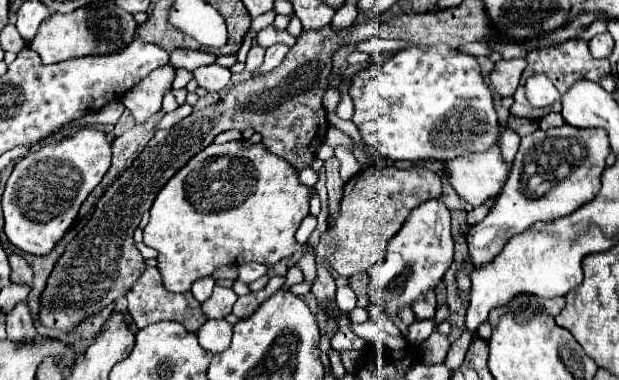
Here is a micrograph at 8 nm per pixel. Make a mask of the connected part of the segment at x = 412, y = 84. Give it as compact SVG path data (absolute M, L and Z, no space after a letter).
M410 46L384 64L372 64L370 68L356 72L348 92L354 102L352 122L358 126L364 142L392 162L446 162L466 152L486 150L488 146L494 146L500 136L492 92L480 76L476 56L460 54L448 46Z

